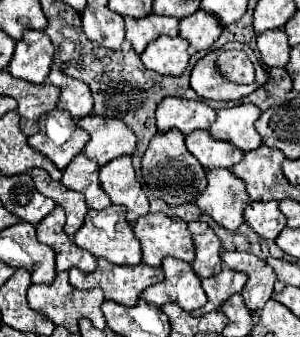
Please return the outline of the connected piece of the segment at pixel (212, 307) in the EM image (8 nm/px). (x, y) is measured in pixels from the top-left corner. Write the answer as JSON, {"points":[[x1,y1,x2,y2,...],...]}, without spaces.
{"points":[[222,269,222,273,218,273,210,279,202,279,202,287,208,295,208,303,204,307,192,311,192,315,200,317,204,313,218,311,230,295,242,291,244,283,246,283,246,275,240,271,230,271,230,269]]}

